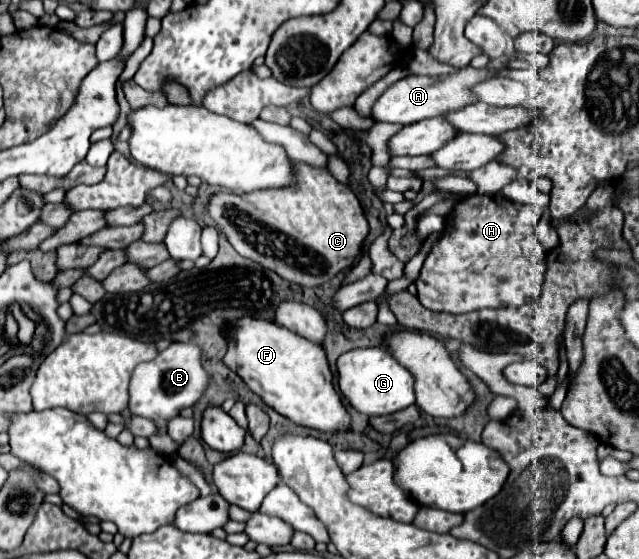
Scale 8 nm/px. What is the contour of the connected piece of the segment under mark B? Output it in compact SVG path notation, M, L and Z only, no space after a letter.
M172 342L154 360L140 364L130 382L130 410L136 416L152 418L162 432L166 432L166 422L182 408L194 406L210 384L210 374L202 368L202 350L196 344Z

